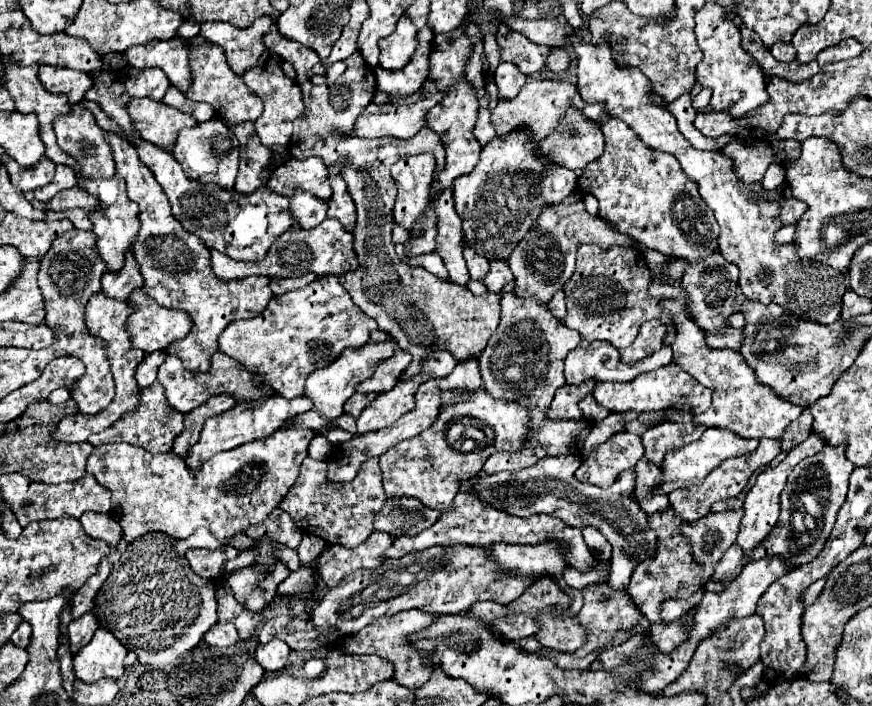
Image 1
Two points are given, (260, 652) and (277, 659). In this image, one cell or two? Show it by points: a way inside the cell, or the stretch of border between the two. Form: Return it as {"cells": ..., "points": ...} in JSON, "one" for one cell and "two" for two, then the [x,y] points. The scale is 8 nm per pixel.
{"cells":"one","points":[[273,662]]}

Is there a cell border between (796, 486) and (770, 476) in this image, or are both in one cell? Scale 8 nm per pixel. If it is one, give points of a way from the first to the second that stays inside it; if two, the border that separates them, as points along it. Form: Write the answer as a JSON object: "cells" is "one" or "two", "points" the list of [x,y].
{"cells":"two","points":[[769,534],[777,524],[780,513],[780,494],[782,494],[785,488],[791,471],[803,459],[819,453],[823,445],[826,444]]}

